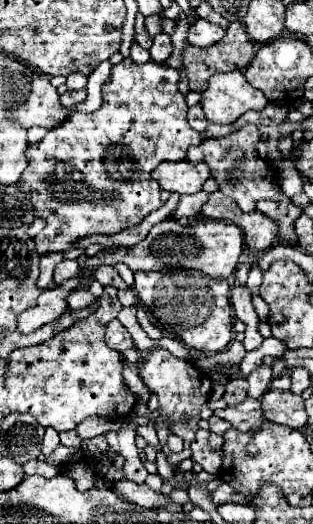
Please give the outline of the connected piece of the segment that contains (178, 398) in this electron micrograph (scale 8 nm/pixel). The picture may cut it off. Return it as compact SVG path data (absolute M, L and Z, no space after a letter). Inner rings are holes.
M166 348L138 350L138 372L140 372L142 382L150 388L152 394L158 396L158 402L160 402L160 416L158 416L158 420L154 420L154 428L156 428L156 434L160 438L160 444L164 446L162 452L166 454L170 464L180 464L182 460L192 456L190 442L194 440L194 434L198 430L200 408L208 400L208 394L212 392L212 380L202 368L172 356ZM168 418L172 418L172 426L168 424ZM168 428L172 428L172 430L168 430ZM170 432L184 440L182 452L170 452L170 448L166 444L166 438Z

